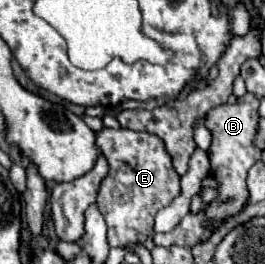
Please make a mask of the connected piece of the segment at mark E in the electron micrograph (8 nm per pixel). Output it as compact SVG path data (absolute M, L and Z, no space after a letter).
M102 128L100 132L96 132L96 146L106 156L108 166L110 166L108 174L100 182L98 198L96 198L98 210L108 224L108 244L120 246L120 248L128 248L130 244L142 244L152 234L156 212L166 208L180 194L180 176L172 168L170 156L164 150L164 142L154 134L134 132L128 128L118 128L118 130Z

